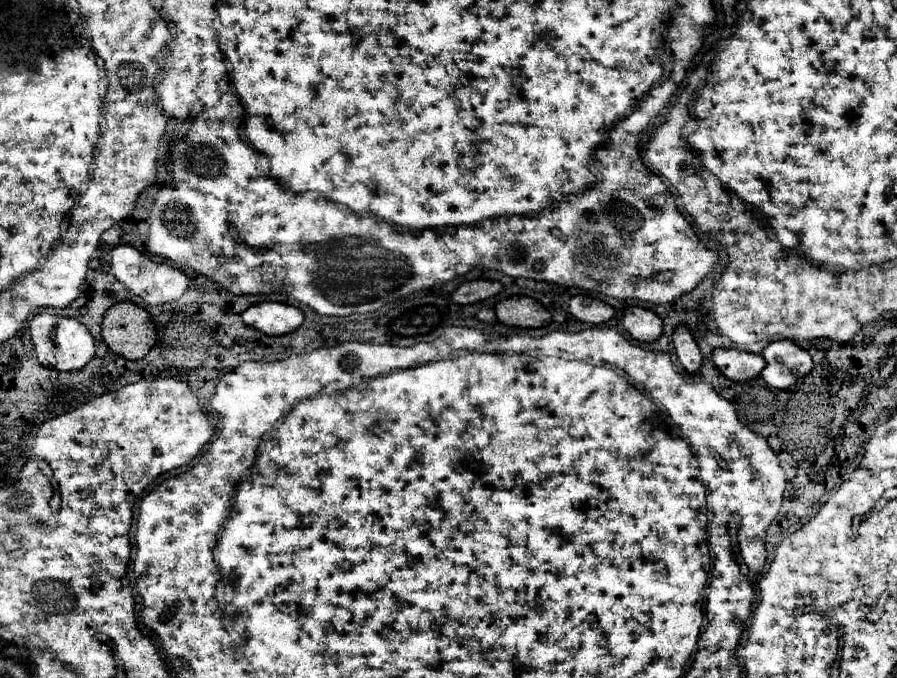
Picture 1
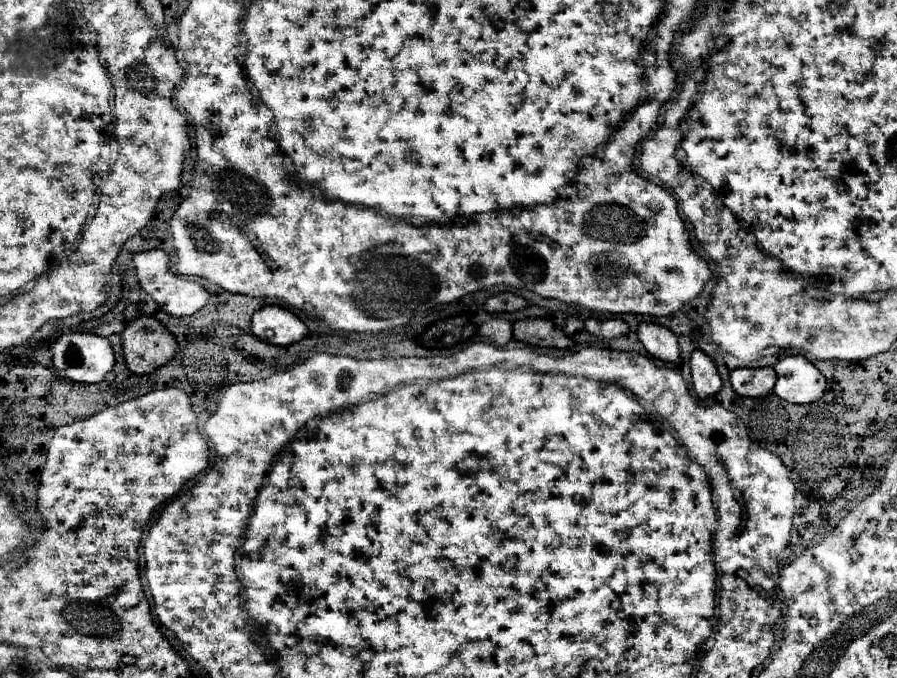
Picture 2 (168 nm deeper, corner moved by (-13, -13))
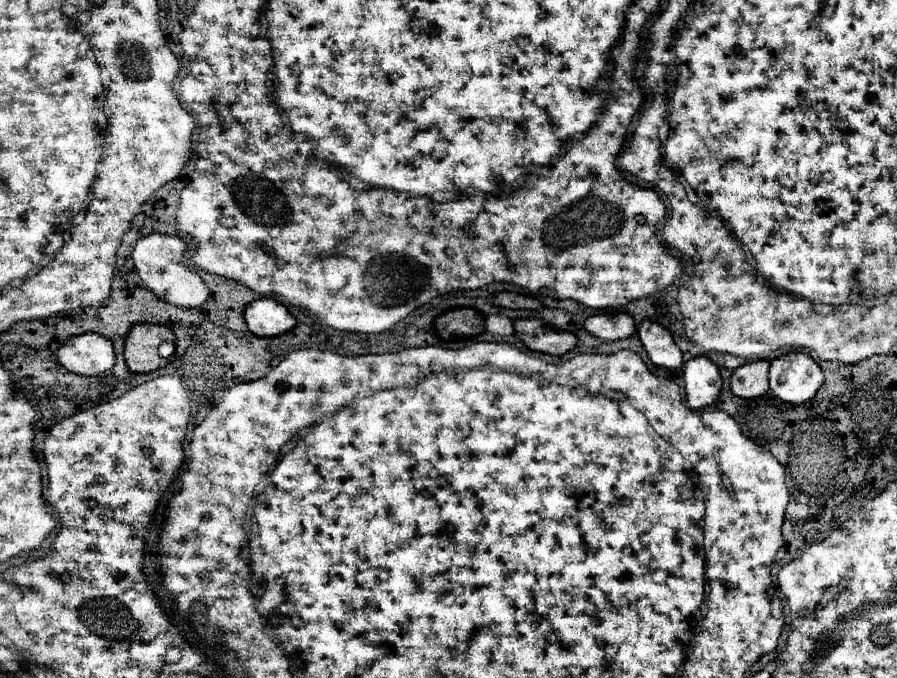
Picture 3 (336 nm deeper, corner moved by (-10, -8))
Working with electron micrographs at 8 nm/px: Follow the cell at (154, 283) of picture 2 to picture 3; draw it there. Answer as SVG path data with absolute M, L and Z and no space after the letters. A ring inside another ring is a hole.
M151 233L137 241L133 249L133 263L143 283L157 297L179 307L201 307L209 299L209 293L207 293L207 285L203 283L203 279L185 265L187 251L189 251L189 245L185 243L185 239L163 235L163 233Z

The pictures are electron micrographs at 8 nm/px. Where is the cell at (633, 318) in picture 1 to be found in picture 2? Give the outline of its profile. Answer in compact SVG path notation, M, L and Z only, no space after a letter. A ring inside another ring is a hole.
M642 322L638 326L636 334L638 334L642 346L654 358L660 358L660 360L666 360L666 362L676 362L680 358L678 338L666 326L660 326L660 324L654 324L654 322Z

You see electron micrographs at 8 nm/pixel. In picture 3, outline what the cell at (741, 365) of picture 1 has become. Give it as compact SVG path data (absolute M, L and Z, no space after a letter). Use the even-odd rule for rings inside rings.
M753 361L737 367L731 375L731 391L741 399L763 397L769 391L769 361Z

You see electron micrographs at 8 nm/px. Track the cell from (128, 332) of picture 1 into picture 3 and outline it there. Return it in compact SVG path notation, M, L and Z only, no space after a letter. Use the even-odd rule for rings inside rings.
M139 323L133 325L125 339L125 363L133 373L149 373L165 367L169 361L159 357L157 347L163 343L175 343L175 335L167 325Z

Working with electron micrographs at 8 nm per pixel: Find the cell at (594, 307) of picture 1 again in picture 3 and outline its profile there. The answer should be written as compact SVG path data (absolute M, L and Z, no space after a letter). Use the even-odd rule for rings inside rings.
M619 311L619 313L603 313L603 315L591 315L585 321L585 329L605 341L617 341L617 339L627 339L635 335L635 321L629 313Z

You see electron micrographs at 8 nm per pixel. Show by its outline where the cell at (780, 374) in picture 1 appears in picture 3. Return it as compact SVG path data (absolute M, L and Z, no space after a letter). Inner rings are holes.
M785 353L771 361L769 385L785 403L805 403L823 385L823 371L807 353Z

